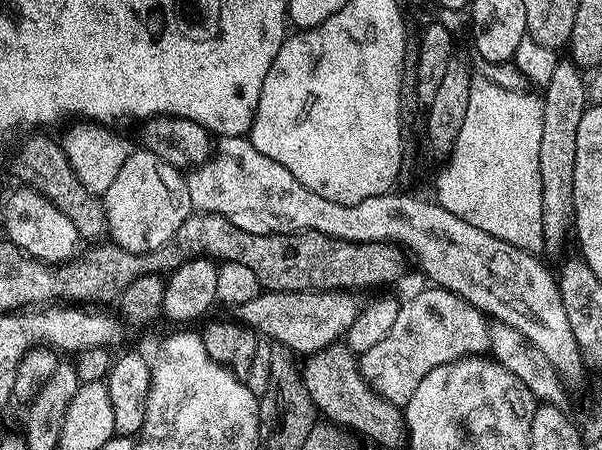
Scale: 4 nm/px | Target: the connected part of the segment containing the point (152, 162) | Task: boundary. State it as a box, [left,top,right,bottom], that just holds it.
[101,149,193,253]

